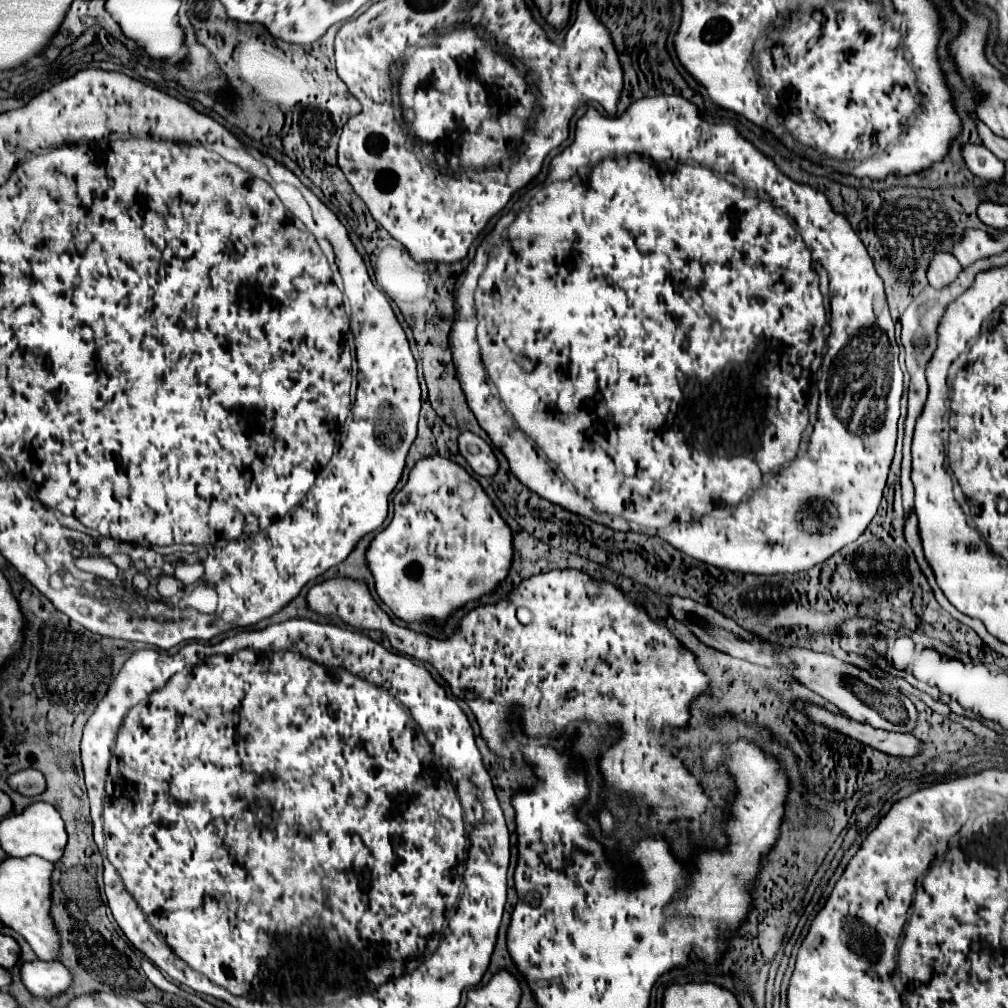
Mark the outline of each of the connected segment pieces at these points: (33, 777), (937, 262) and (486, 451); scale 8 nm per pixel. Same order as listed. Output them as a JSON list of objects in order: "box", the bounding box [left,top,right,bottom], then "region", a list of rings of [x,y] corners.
[{"box":[8,769,46,797],"region":[[[24,769],[24,771],[18,771],[14,775],[8,777],[8,787],[20,795],[26,795],[26,797],[34,797],[38,793],[44,791],[46,787],[46,781],[42,777],[40,771],[36,769]]]},{"box":[926,253,962,287],"region":[[[934,253],[932,261],[928,263],[926,277],[932,287],[944,287],[956,279],[958,271],[962,271],[962,265],[956,261],[950,253]]]},{"box":[458,431,496,477],"region":[[[464,431],[458,437],[458,449],[460,455],[468,461],[468,465],[482,477],[492,477],[496,473],[496,457],[486,441],[482,441],[478,435]]]}]

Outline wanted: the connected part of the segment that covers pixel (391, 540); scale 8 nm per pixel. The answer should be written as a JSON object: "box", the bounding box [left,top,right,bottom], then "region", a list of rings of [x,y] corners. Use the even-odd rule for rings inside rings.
{"box":[366,457,512,623],"region":[[[428,457],[428,459],[420,459],[416,463],[416,467],[412,469],[410,473],[410,479],[406,483],[406,487],[402,491],[398,491],[398,495],[394,497],[394,517],[390,521],[390,525],[380,531],[374,541],[370,543],[370,549],[366,553],[366,559],[368,559],[368,565],[370,565],[370,571],[374,575],[374,581],[376,581],[376,591],[380,595],[380,599],[392,609],[392,613],[402,619],[402,621],[424,621],[424,619],[434,619],[434,621],[440,621],[444,623],[460,605],[464,605],[466,601],[474,601],[478,599],[480,595],[484,593],[490,593],[508,573],[508,567],[510,567],[510,561],[512,561],[512,531],[510,527],[504,523],[504,519],[498,515],[498,511],[494,509],[490,497],[484,493],[484,489],[480,487],[480,483],[470,477],[460,465],[448,461],[448,459],[442,459],[442,457]]]}

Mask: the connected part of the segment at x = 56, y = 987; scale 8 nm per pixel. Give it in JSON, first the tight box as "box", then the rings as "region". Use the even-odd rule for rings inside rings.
{"box":[20,961,70,997],"region":[[[26,961],[20,965],[20,979],[24,987],[36,997],[52,997],[70,985],[70,971],[58,961]]]}

